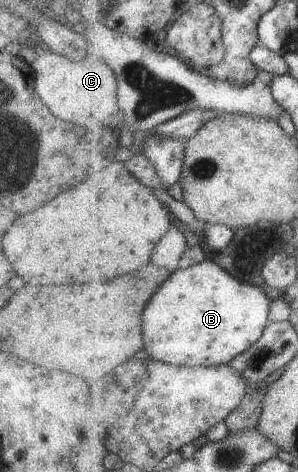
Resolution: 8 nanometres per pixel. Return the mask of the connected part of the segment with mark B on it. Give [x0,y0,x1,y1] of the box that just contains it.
[143,261,273,367]

